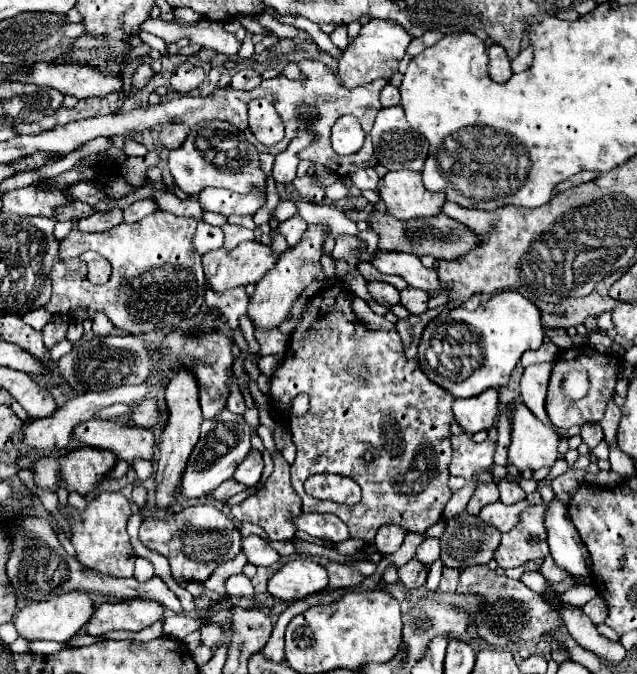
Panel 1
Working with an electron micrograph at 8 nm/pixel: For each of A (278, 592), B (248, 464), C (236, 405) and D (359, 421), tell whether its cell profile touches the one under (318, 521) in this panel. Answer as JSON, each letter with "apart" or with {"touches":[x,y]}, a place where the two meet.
{"A":"apart","B":"apart","C":"apart","D":{"touches":[335,514]}}

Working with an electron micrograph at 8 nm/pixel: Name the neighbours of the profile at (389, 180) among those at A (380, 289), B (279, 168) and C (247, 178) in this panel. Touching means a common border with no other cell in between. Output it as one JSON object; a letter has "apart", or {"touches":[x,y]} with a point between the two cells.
{"A":"apart","B":"apart","C":"apart"}

